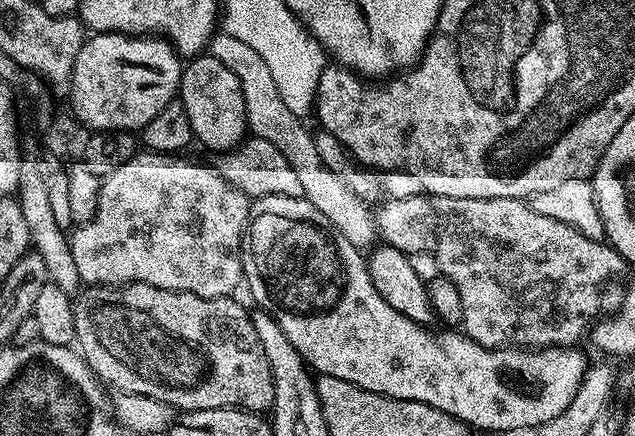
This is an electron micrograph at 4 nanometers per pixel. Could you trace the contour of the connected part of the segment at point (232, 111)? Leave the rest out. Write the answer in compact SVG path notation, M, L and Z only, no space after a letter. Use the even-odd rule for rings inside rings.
M198 54L184 65L179 99L187 110L187 118L191 118L196 143L224 154L236 149L247 136L243 90L239 78L224 64L222 57L209 55Z

